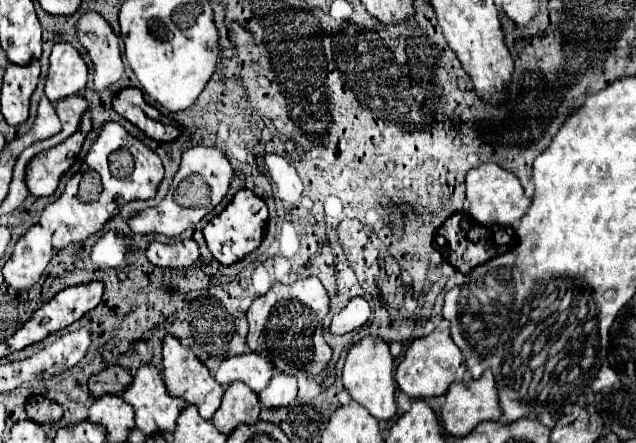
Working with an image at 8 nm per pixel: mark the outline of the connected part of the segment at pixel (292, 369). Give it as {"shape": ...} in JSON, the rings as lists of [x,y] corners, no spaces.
{"shape":[[[303,278],[293,284],[275,284],[265,296],[253,300],[247,310],[251,352],[265,354],[285,374],[321,374],[331,360],[331,348],[323,340],[323,318],[329,312],[329,296],[319,278]]]}

